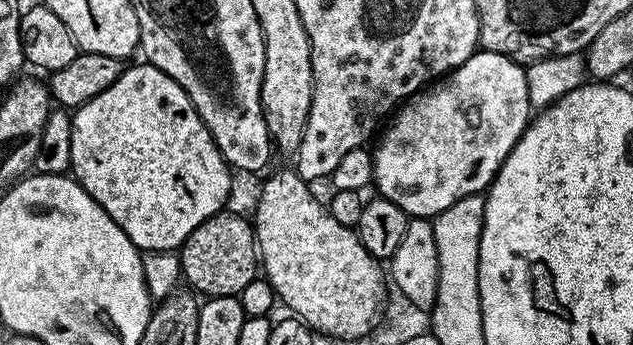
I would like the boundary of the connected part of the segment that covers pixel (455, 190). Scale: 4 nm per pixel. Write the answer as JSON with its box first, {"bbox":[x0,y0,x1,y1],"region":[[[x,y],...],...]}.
{"bbox":[372,51,532,219],"region":[[[475,51],[470,58],[460,67],[450,70],[437,83],[431,84],[429,87],[423,88],[421,91],[409,98],[393,114],[394,122],[386,129],[386,134],[382,138],[377,138],[378,146],[373,146],[372,156],[374,159],[374,179],[372,182],[377,196],[384,199],[392,199],[392,203],[396,203],[396,207],[403,209],[410,217],[424,217],[433,219],[438,214],[444,212],[448,207],[452,207],[452,203],[456,203],[460,199],[464,199],[473,193],[482,193],[489,190],[491,181],[500,171],[500,167],[504,163],[504,159],[508,159],[508,155],[512,151],[512,147],[516,147],[516,143],[520,139],[520,135],[525,131],[526,126],[532,120],[532,110],[530,108],[530,100],[528,99],[528,79],[526,78],[526,70],[519,65],[517,61],[511,57],[505,57],[499,53],[488,53],[485,51]]]}

